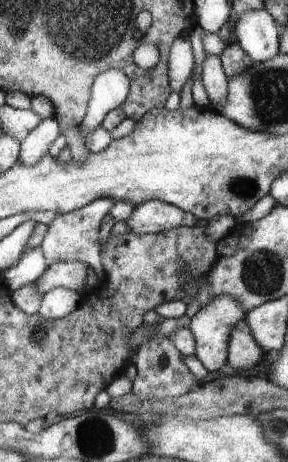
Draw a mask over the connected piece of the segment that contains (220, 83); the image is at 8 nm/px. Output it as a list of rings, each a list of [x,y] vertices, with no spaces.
[[[207,55],[203,60],[201,77],[203,78],[206,92],[209,94],[208,108],[218,111],[216,108],[227,100],[227,95],[229,94],[228,80],[221,63],[221,57]]]

